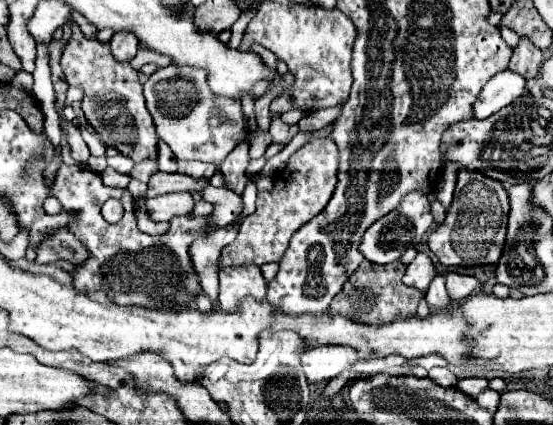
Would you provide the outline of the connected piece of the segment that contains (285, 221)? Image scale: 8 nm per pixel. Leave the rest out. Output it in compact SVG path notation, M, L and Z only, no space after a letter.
M301 147L291 155L289 163L277 175L281 181L275 181L271 191L259 193L257 211L243 219L237 239L223 249L221 265L263 265L283 257L291 235L309 223L315 215L319 215L335 191L339 171L337 149L321 147L319 153L325 155L307 155L305 159L305 147Z

